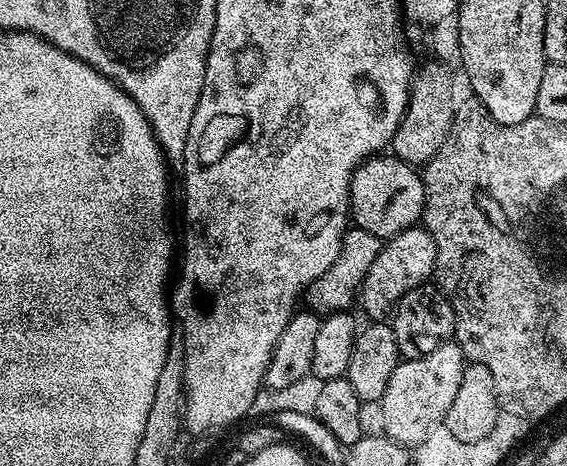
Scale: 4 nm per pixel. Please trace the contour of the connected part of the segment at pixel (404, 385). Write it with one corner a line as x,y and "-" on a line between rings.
453,340
435,347
430,354
409,357
413,358
407,359
406,362
405,359
398,361
387,384
387,392
383,392
381,397
379,409
381,426
385,429
382,430
384,437
398,442
400,446
417,448
427,435
444,423
447,408
451,408
455,392
459,392
467,359

